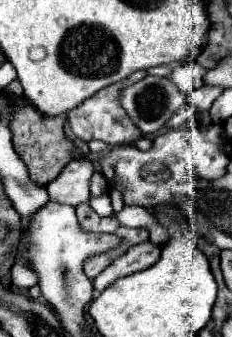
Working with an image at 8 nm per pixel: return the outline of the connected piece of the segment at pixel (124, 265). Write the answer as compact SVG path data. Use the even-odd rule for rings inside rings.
M150 241L140 243L136 247L130 247L124 255L120 255L110 267L106 267L94 279L94 295L100 295L108 285L112 285L120 277L128 277L132 273L138 273L138 271L152 267L158 259L160 259L160 247L152 245Z

